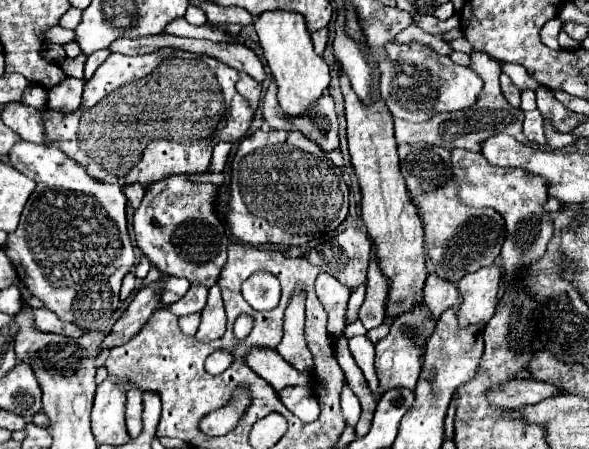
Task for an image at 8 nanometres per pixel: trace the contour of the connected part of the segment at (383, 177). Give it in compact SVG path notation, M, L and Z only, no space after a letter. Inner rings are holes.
M340 72L340 88L346 102L346 122L348 122L348 150L352 158L352 166L356 170L360 188L362 188L362 220L368 230L368 236L376 244L376 256L380 256L384 268L384 276L392 280L392 292L388 298L386 316L394 318L400 312L412 308L412 304L420 304L416 300L418 292L422 292L426 272L426 250L424 250L424 230L422 220L418 216L416 206L412 204L406 188L406 180L400 174L396 140L392 114L384 106L384 102L376 98L374 106L364 106L360 98L354 94L352 86L344 72Z

